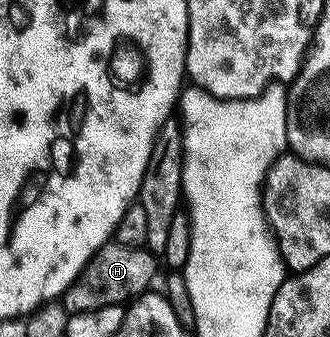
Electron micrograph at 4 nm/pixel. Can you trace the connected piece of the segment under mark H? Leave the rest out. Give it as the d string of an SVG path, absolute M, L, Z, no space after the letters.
M115 241L102 244L90 257L90 261L78 273L78 277L64 290L62 302L69 315L86 313L90 309L102 309L102 305L124 305L149 290L156 275L157 256L144 247L131 247Z

